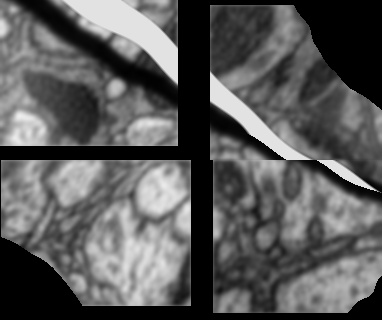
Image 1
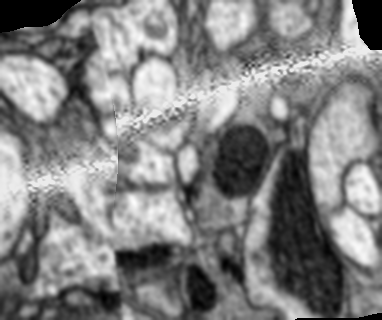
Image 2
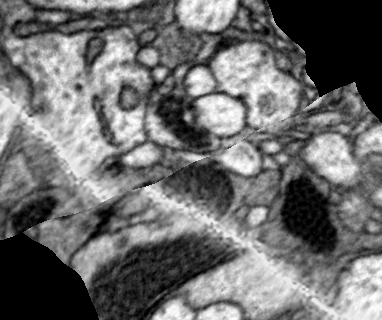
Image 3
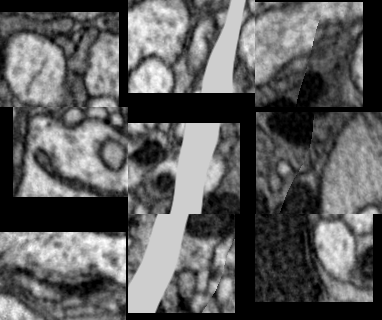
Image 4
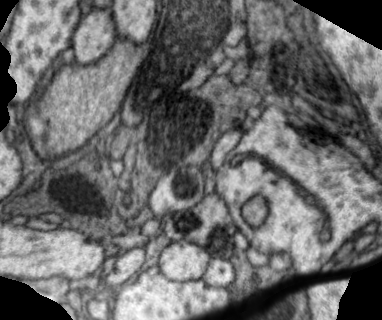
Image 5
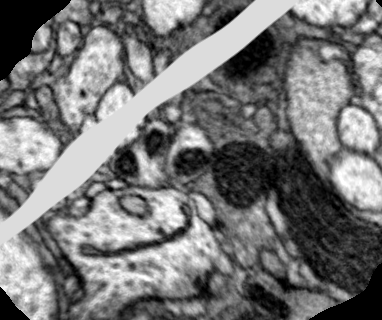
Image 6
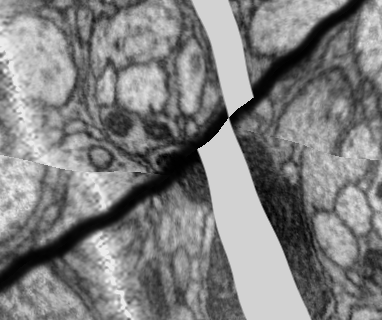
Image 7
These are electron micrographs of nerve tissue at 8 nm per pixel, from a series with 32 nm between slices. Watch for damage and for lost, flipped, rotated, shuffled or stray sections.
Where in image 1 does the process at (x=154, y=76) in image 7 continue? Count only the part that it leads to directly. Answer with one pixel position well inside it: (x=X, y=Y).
(x=162, y=186)

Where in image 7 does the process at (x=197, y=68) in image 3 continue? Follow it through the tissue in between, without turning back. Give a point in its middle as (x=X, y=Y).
(x=106, y=93)

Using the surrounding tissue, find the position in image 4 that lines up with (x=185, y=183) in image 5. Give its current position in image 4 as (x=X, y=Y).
(x=163, y=185)

